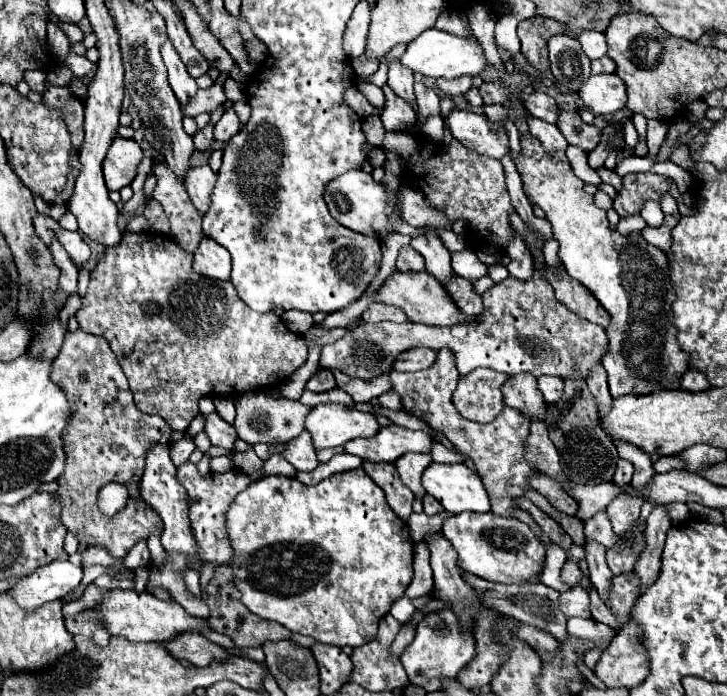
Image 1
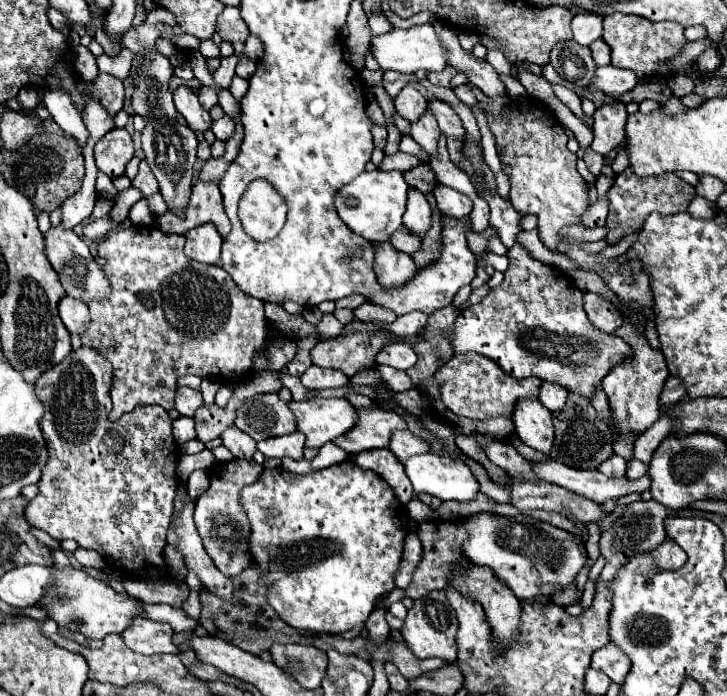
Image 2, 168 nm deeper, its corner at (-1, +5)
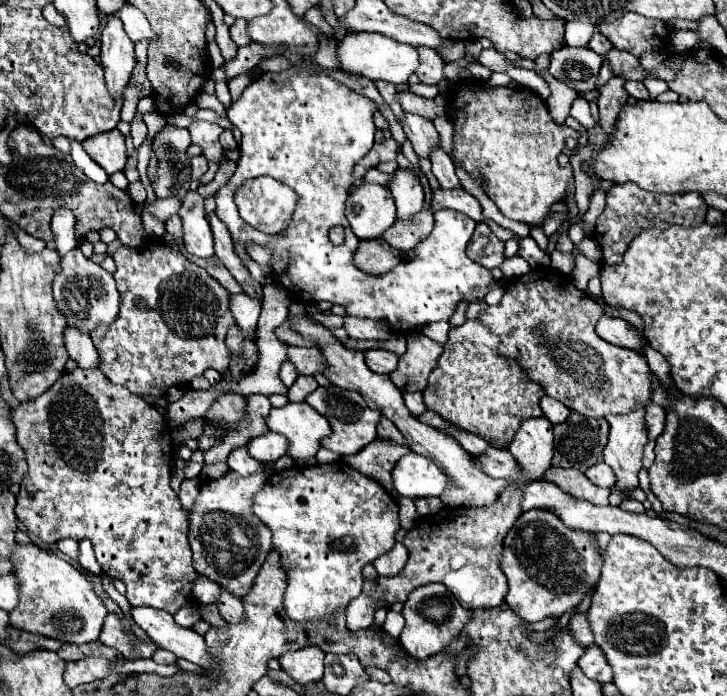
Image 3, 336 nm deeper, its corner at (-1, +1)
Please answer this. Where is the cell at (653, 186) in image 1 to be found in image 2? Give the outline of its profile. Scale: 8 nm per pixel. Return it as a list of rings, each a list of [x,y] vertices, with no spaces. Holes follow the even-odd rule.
[[[627,168],[625,172],[615,176],[615,184],[609,188],[607,198],[611,202],[609,206],[609,216],[607,216],[607,242],[615,244],[619,242],[623,236],[639,230],[645,222],[645,218],[651,212],[659,212],[663,216],[669,214],[677,214],[683,212],[687,208],[687,204],[691,202],[691,198],[695,196],[695,188],[687,182],[683,182],[679,176],[675,176],[673,172],[661,174],[661,176],[647,176],[647,178],[639,178],[637,174],[633,174],[631,168]]]

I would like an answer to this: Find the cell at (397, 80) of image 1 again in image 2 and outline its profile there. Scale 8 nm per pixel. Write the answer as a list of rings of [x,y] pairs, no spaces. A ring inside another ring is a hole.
[[[407,84],[407,86],[399,92],[399,96],[395,98],[395,110],[397,110],[403,118],[407,118],[409,122],[417,120],[417,118],[425,112],[425,108],[427,108],[427,100],[423,98],[423,94],[421,94],[413,84]]]

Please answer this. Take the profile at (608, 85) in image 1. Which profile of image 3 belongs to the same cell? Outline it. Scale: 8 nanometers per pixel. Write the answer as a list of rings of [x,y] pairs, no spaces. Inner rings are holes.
[[[625,82],[625,90],[635,100],[647,100],[649,98],[649,92],[647,92],[647,88],[641,82]]]

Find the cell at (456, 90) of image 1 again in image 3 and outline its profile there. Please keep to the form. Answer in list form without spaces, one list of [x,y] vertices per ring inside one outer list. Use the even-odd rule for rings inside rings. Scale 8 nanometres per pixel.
[[[417,46],[419,52],[419,66],[415,70],[415,74],[419,76],[419,82],[423,84],[437,84],[439,80],[443,80],[443,60],[441,56],[427,46]]]

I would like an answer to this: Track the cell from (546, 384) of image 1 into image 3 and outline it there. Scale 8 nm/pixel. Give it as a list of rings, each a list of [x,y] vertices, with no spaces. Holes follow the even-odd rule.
[[[543,396],[541,398],[541,408],[543,408],[543,416],[551,422],[551,424],[561,424],[567,420],[569,416],[569,408],[563,406],[559,400]]]

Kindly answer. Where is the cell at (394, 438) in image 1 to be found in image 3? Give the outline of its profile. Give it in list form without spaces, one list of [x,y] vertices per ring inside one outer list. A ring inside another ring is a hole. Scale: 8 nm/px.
[[[319,386],[315,392],[311,392],[305,398],[305,402],[313,410],[317,410],[321,416],[325,416],[327,422],[331,424],[331,434],[327,438],[321,438],[323,448],[337,452],[341,456],[357,454],[363,446],[367,446],[369,442],[373,442],[377,438],[375,428],[381,420],[381,414],[379,414],[379,410],[371,410],[357,392],[343,390],[343,388],[337,388],[337,386]]]

